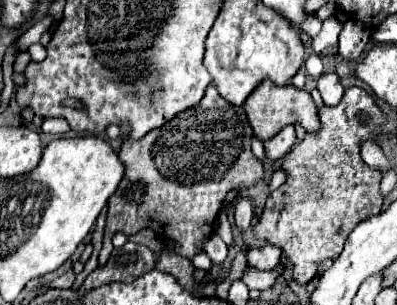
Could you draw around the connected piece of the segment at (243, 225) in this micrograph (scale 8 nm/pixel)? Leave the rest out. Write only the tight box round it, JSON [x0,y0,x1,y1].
[234,198,254,232]

